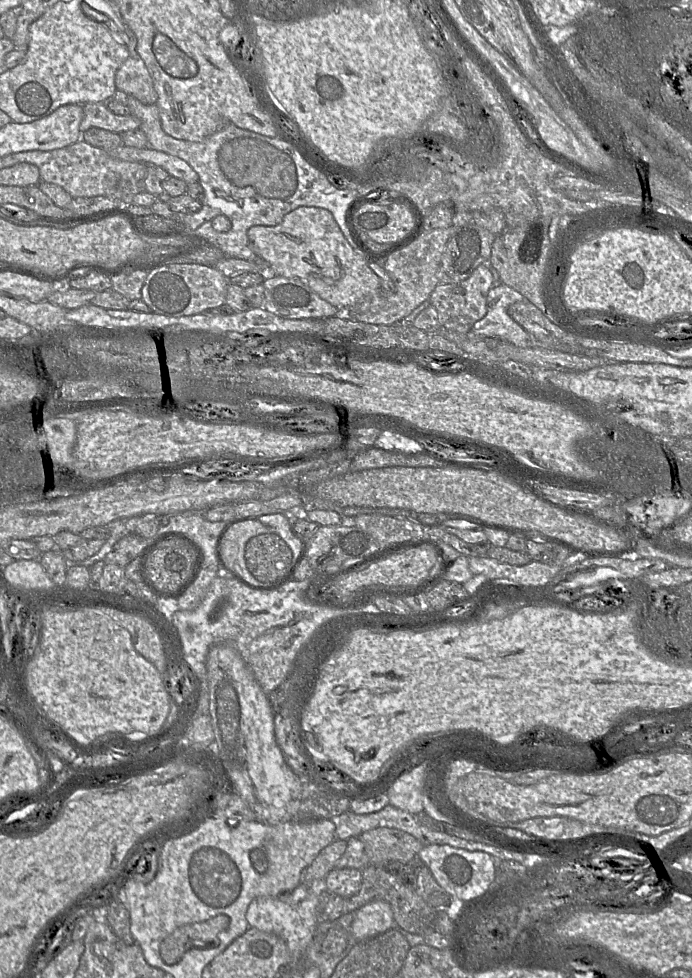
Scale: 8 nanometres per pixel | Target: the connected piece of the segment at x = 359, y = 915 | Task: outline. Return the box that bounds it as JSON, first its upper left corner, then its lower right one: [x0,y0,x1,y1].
[351,900,397,941]

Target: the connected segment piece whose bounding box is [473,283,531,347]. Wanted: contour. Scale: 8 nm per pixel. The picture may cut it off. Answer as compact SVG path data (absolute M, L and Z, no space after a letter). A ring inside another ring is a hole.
M501 283L487 295L487 313L473 326L473 331L484 337L504 339L518 347L531 346L528 332L508 314L510 305L525 299L519 292Z

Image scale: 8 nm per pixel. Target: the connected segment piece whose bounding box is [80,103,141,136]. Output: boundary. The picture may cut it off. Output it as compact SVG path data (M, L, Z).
M87 103L83 105L84 117L80 124L81 136L92 127L102 128L115 133L123 133L140 128L141 121L132 114L121 116L114 114L105 103Z

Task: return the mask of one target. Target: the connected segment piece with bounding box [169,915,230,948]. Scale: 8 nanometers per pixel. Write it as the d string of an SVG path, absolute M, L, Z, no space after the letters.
M218 915L207 921L180 926L169 936L175 939L179 947L192 942L193 948L209 948L219 933L227 930L229 925L228 916Z

